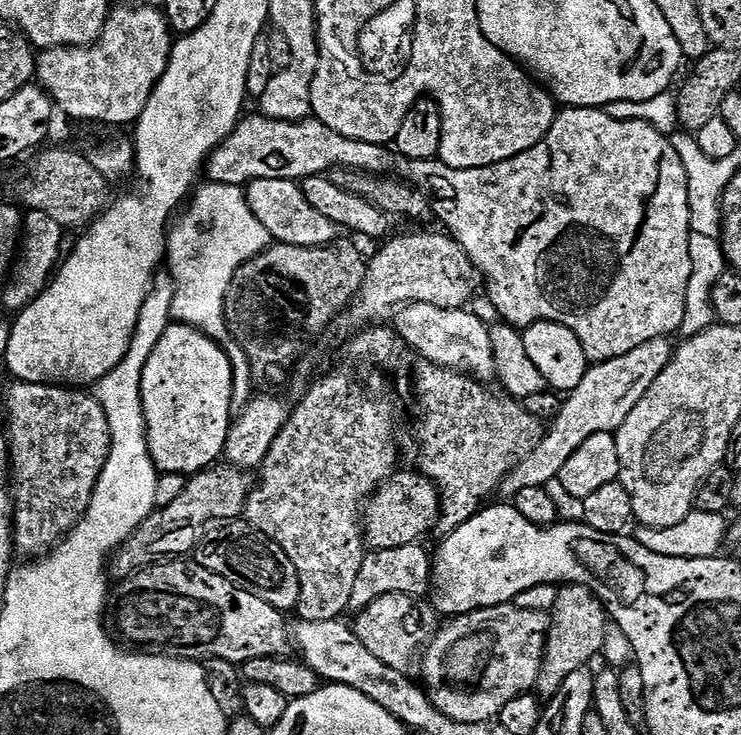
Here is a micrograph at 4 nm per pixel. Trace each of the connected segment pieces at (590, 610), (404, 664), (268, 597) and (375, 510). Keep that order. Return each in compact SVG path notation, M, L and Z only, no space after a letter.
M563 585L556 593L556 605L550 613L548 645L544 648L542 670L536 679L535 691L541 697L550 698L562 690L562 682L574 674L574 670L591 665L592 659L604 651L610 617L604 603L586 586Z
M397 592L374 598L370 606L366 606L354 616L354 631L362 646L366 646L370 654L386 662L386 666L394 666L394 670L399 672L413 671L412 663L421 659L428 641L435 636L437 627L438 613L431 603Z
M224 522L213 527L195 549L194 560L206 570L226 578L226 582L234 582L234 586L262 598L262 602L270 602L270 606L282 613L291 613L296 607L300 579L294 562L290 562L286 550L282 550L278 542L262 534L253 524Z
M397 471L390 479L381 484L379 490L373 494L372 499L366 505L364 514L364 542L372 550L394 550L398 546L406 546L423 541L427 532L435 529L436 522L440 518L440 490L419 471Z

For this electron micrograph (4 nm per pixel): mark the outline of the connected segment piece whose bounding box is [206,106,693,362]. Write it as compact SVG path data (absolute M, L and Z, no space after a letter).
M561 107L556 113L556 121L550 130L530 150L510 158L506 162L498 162L494 166L482 169L451 169L439 158L434 160L405 160L398 159L397 153L391 147L370 142L358 142L354 138L346 138L338 134L338 130L330 130L321 120L309 118L306 120L271 120L263 114L256 116L245 115L235 130L222 141L208 157L206 176L213 184L239 184L247 186L253 180L262 178L282 178L302 182L307 176L323 176L333 168L347 168L353 172L366 172L369 176L388 176L395 166L395 175L399 179L423 188L432 197L432 210L435 219L445 224L447 235L457 240L472 259L479 275L488 279L488 296L496 307L501 321L507 322L521 330L545 320L566 326L582 342L582 350L589 362L599 362L618 358L622 354L630 354L642 342L650 342L659 336L668 338L679 333L682 318L686 318L686 286L690 286L690 194L688 193L688 175L686 166L682 166L682 158L678 150L674 150L672 140L657 125L645 120L619 121L612 118L603 108L569 108Z

